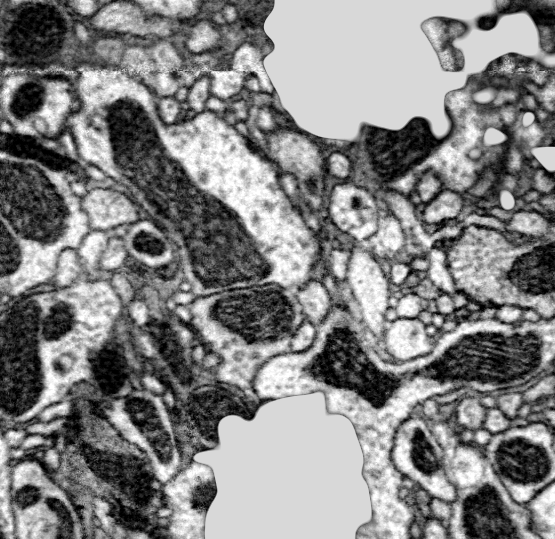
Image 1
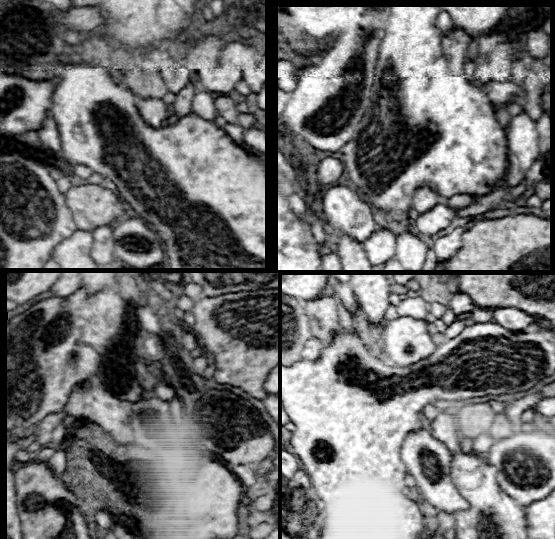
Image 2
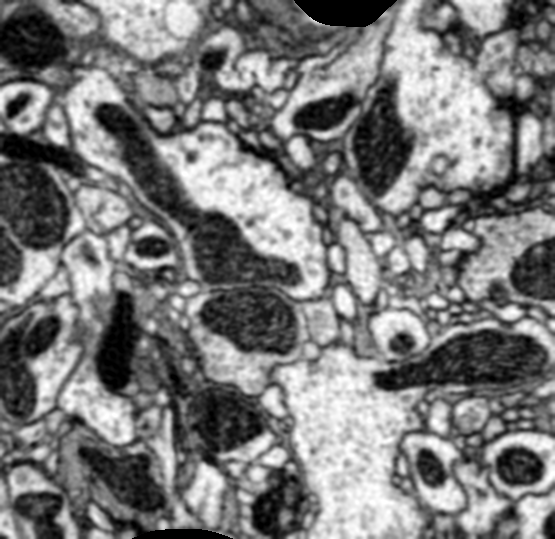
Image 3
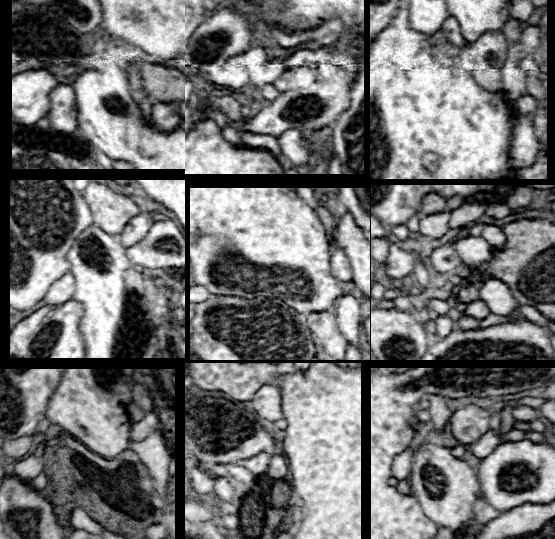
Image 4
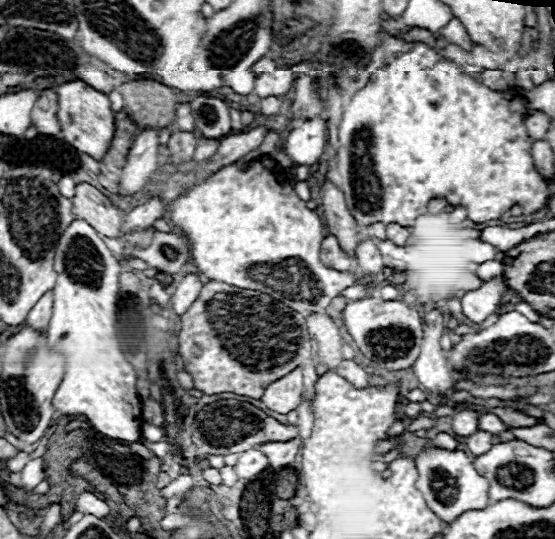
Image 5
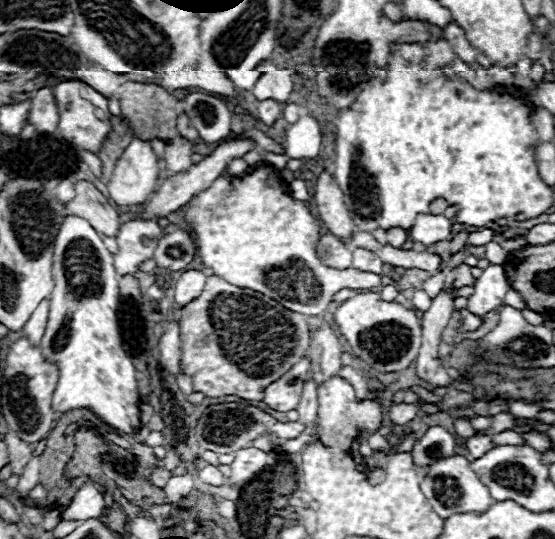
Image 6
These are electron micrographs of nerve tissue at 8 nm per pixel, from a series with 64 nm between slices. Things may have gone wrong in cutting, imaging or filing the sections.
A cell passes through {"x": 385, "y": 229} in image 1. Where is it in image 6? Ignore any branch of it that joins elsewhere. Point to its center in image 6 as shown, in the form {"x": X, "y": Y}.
{"x": 366, "y": 260}

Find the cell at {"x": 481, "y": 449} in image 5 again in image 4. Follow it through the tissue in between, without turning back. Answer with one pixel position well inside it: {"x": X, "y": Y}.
{"x": 486, "y": 444}

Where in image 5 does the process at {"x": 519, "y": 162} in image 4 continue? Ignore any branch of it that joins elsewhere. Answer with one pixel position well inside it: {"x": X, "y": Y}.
{"x": 542, "y": 153}

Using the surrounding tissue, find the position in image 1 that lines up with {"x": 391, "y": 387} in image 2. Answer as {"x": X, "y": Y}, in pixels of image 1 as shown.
{"x": 387, "y": 382}

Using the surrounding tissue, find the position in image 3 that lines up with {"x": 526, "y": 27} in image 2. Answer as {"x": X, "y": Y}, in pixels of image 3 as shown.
{"x": 531, "y": 21}

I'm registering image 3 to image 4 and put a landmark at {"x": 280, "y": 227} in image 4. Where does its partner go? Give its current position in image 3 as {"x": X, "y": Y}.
{"x": 275, "y": 219}

